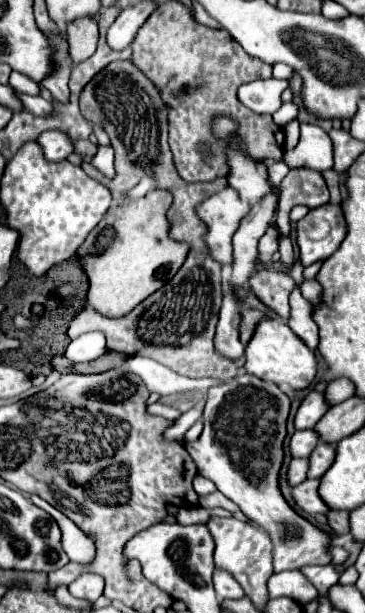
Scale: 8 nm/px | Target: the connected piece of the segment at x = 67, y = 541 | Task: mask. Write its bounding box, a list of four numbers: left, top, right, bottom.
[30,495,96,564]

